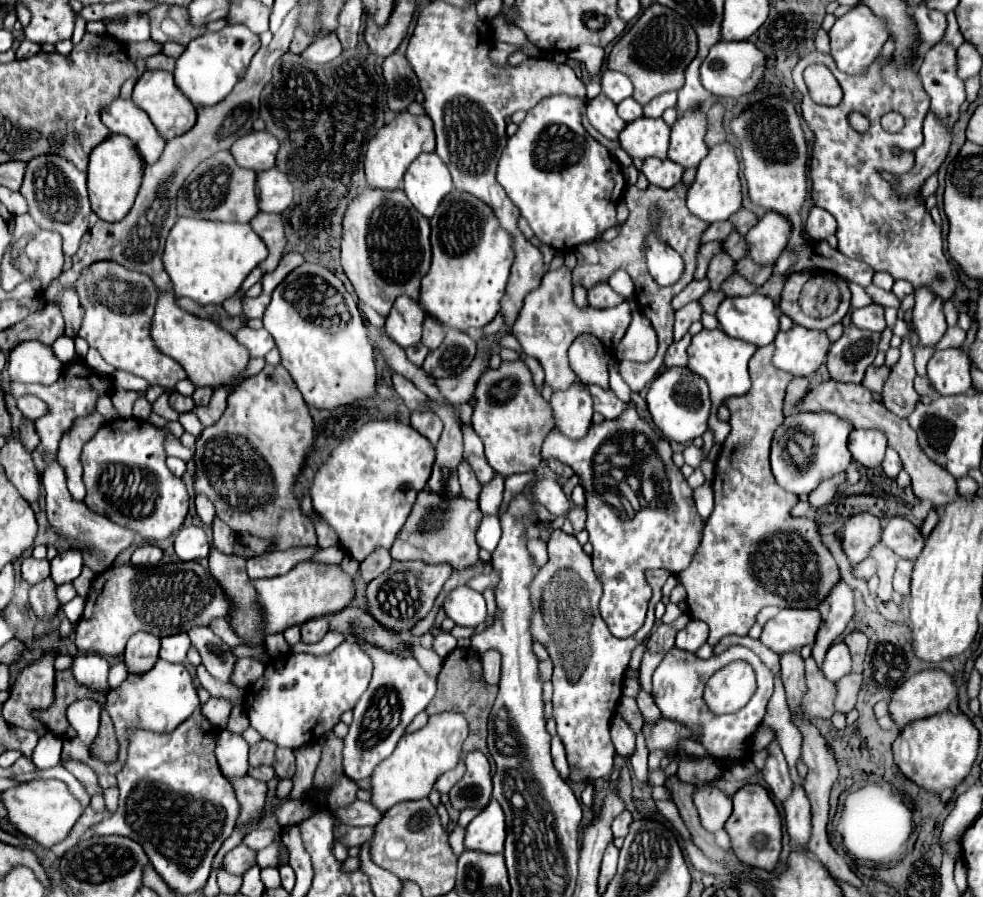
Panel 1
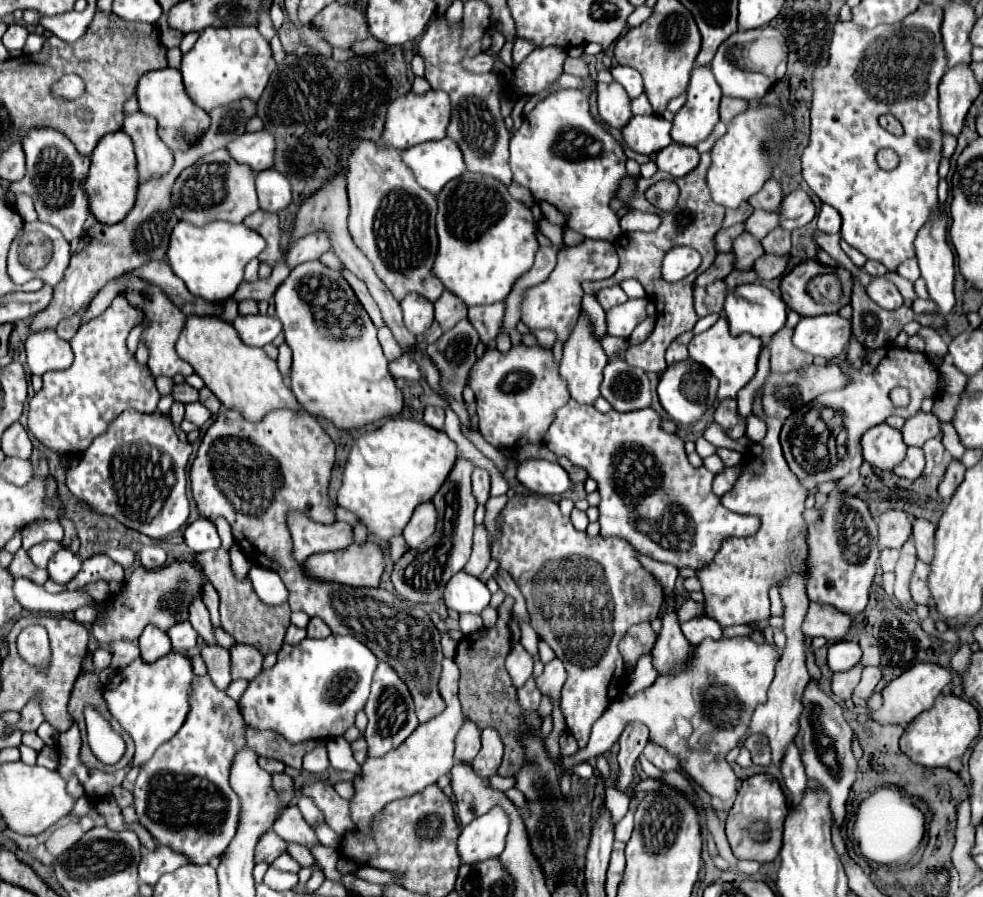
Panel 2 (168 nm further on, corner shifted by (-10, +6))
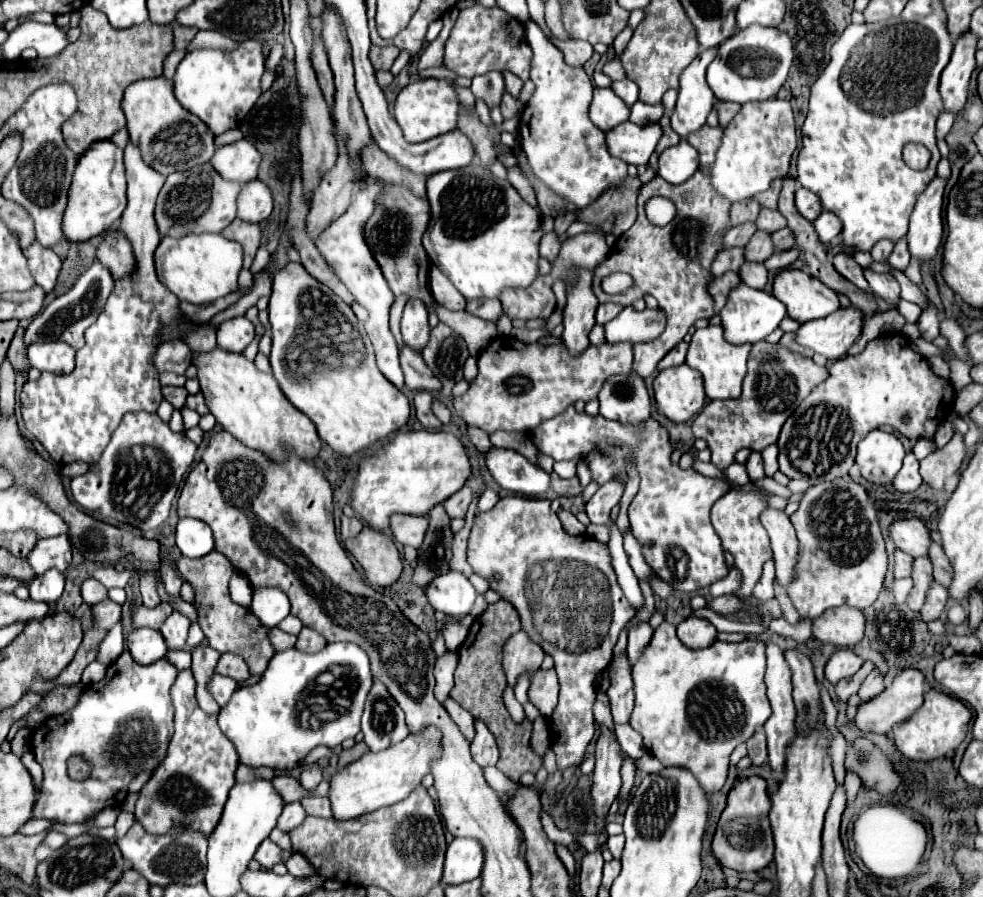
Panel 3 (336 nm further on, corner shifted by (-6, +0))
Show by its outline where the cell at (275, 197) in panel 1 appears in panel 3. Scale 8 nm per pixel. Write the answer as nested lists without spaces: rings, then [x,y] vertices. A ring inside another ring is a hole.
[[[251,180],[243,186],[239,194],[237,216],[247,222],[261,222],[273,212],[271,188],[261,180]]]

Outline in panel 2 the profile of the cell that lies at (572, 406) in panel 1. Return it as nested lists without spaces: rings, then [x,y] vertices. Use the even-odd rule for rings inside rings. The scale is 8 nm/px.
[[[581,312],[571,336],[563,344],[563,358],[559,364],[559,372],[567,380],[573,400],[577,400],[579,404],[593,404],[599,398],[599,394],[601,394],[599,386],[603,382],[603,368],[607,362],[609,362],[609,358],[605,356],[597,336],[593,334],[593,326],[591,326],[589,316],[585,312]]]

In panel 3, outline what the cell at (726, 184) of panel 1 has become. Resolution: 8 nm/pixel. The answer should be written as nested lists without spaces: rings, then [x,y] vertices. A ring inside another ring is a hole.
[[[787,100],[747,102],[737,116],[725,126],[723,144],[717,150],[717,160],[711,168],[711,186],[729,202],[739,202],[765,192],[775,178],[789,172],[791,154],[797,148],[797,132],[793,108]]]

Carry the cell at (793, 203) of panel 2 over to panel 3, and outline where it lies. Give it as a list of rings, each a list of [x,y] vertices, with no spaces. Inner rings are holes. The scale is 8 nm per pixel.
[[[799,188],[795,192],[795,206],[797,206],[799,214],[809,222],[813,222],[823,210],[821,204],[819,204],[819,198],[813,192],[807,192],[805,188]]]

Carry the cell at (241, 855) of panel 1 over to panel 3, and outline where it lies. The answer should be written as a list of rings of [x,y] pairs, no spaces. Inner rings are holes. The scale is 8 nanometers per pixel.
[[[269,838],[267,840],[263,840],[263,844],[257,848],[257,852],[255,852],[255,860],[263,866],[263,868],[273,868],[275,864],[279,864],[279,862],[285,862],[289,858],[289,852],[285,852],[285,850],[281,850],[277,844],[273,844]]]

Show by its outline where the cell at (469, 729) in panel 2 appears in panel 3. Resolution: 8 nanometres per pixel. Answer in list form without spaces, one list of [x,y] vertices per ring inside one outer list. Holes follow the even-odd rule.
[[[451,698],[443,704],[445,708],[447,708],[447,712],[449,712],[449,716],[451,716],[451,720],[459,726],[459,730],[463,732],[463,736],[465,736],[465,740],[467,742],[471,742],[473,738],[475,738],[475,726],[473,726],[473,716],[467,712],[467,710],[463,710],[459,704],[455,704]]]

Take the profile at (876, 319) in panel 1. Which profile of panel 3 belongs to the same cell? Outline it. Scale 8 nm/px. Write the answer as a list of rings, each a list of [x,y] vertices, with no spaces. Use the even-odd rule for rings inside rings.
[[[865,272],[865,278],[875,292],[877,298],[881,298],[889,308],[897,308],[899,304],[899,284],[889,272],[875,274],[875,272]]]

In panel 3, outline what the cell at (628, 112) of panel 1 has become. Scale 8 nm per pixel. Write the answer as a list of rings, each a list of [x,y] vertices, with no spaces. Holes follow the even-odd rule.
[[[637,100],[633,106],[631,106],[631,116],[629,120],[643,126],[643,124],[653,124],[653,122],[659,122],[659,118],[663,116],[663,104],[657,104],[657,106],[647,106],[645,102]]]

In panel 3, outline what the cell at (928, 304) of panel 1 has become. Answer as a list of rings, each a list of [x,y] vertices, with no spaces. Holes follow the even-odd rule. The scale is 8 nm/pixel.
[[[941,178],[931,180],[927,190],[919,196],[915,210],[911,214],[907,246],[911,256],[917,258],[921,264],[931,262],[937,256],[939,244],[943,240],[943,220],[941,220],[943,188],[945,180]]]

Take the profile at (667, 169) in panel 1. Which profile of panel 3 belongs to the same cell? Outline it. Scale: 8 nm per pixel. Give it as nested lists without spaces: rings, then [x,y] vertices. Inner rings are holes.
[[[681,140],[677,146],[667,148],[659,156],[659,176],[667,180],[669,184],[681,184],[689,180],[699,166],[699,156],[695,148],[687,142]]]

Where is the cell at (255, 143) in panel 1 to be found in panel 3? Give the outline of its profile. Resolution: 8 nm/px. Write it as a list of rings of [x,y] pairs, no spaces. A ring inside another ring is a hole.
[[[237,140],[233,144],[217,148],[211,158],[211,164],[219,170],[225,180],[233,180],[239,184],[247,184],[257,178],[259,162],[259,150],[247,140]]]

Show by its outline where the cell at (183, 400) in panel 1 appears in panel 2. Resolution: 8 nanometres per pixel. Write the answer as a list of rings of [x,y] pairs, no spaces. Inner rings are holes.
[[[183,382],[183,384],[175,384],[171,396],[173,396],[177,402],[183,402],[183,404],[189,404],[189,402],[197,402],[197,400],[199,400],[197,390],[195,390],[193,386],[189,386],[187,382]]]

